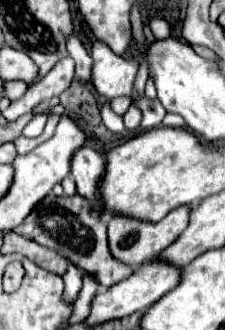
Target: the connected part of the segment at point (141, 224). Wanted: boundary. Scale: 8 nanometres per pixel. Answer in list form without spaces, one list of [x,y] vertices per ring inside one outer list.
[[[180,205],[158,223],[150,223],[150,221],[126,217],[126,215],[112,215],[108,221],[108,243],[110,243],[112,255],[122,263],[132,265],[134,269],[140,267],[142,263],[152,261],[154,257],[160,255],[160,251],[164,251],[170,243],[174,243],[180,237],[180,233],[188,227],[190,211],[192,211],[192,205]]]

